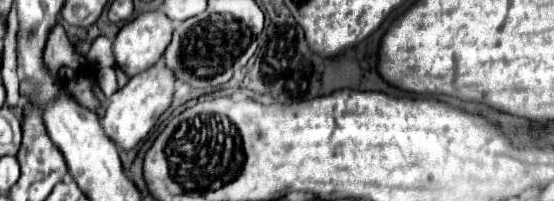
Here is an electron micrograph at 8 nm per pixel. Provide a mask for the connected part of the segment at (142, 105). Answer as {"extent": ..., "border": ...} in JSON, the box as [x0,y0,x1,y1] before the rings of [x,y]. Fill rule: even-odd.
{"extent":[102,65,176,149],"border":[[[152,65],[148,71],[134,75],[126,87],[116,91],[106,103],[106,115],[102,119],[104,133],[114,139],[122,149],[132,149],[138,141],[142,141],[148,131],[154,127],[158,117],[170,107],[174,97],[174,81],[176,75],[168,71],[166,65]]]}

